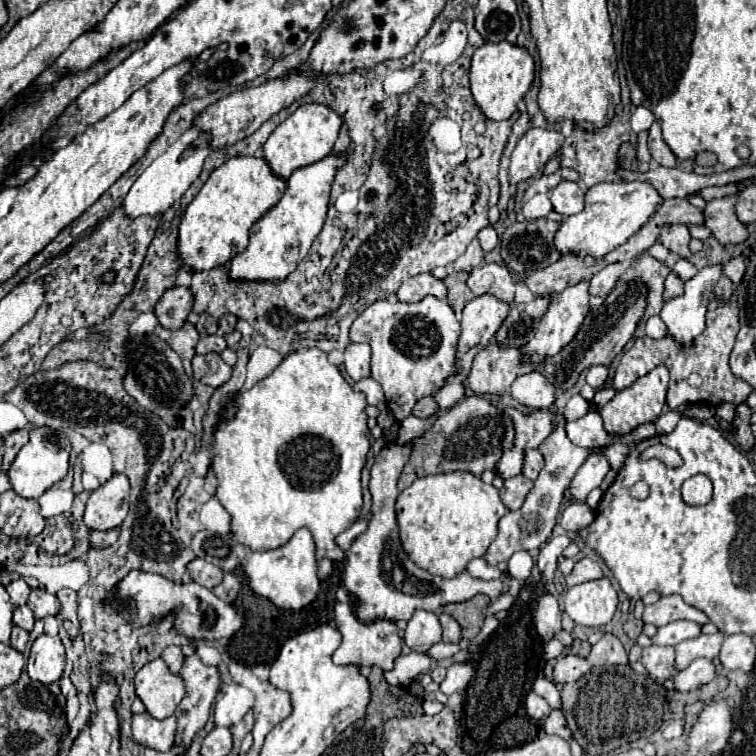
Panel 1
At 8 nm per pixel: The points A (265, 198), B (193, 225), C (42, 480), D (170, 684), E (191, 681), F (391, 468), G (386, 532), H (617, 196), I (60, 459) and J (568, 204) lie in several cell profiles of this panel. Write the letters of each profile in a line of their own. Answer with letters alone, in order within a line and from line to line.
A B
C I
D
E
F G
H
J

